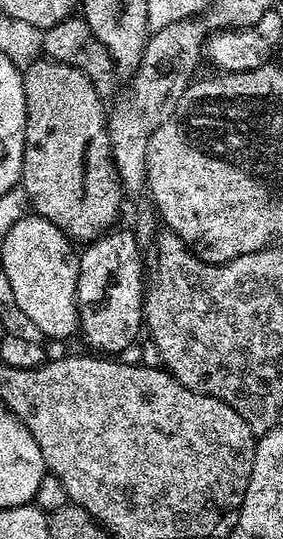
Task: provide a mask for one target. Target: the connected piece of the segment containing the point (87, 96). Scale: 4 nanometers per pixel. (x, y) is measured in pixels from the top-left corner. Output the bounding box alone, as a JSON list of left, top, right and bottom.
[21,57,125,241]

